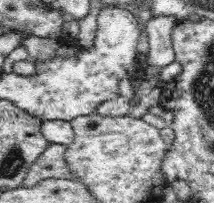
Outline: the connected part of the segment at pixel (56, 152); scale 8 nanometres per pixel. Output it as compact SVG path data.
M49 144L49 147L31 165L22 185L31 187L45 178L72 179L69 168L64 164L64 146Z

